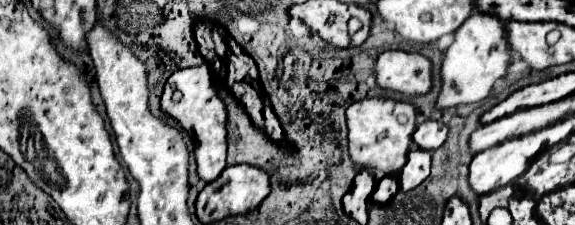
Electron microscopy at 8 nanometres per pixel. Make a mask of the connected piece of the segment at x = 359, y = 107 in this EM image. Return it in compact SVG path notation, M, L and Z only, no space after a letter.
M364 98L354 102L346 110L348 120L348 154L358 170L372 170L376 182L380 182L388 174L398 174L406 162L408 146L412 140L412 132L416 130L416 110L406 102L394 102L390 98Z

